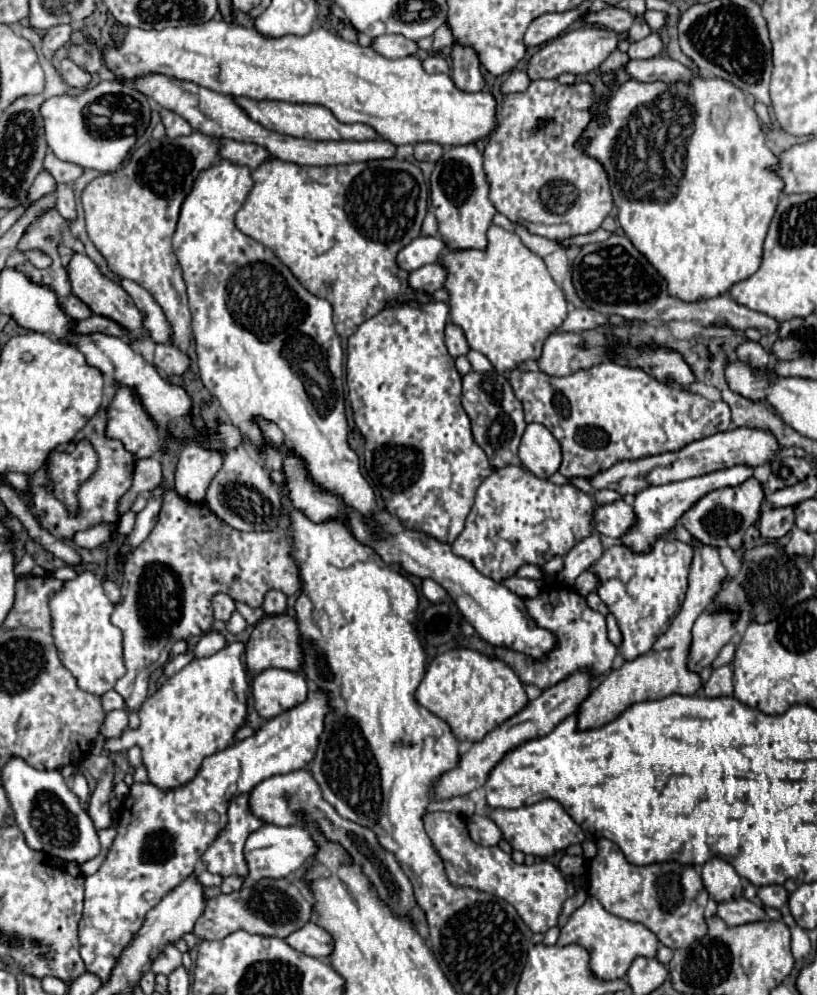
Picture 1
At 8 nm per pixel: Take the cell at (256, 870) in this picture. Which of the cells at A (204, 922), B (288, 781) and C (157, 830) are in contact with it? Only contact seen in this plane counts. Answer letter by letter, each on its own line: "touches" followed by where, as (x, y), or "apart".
A: touches (265, 877)
B: touches (285, 825)
C: apart

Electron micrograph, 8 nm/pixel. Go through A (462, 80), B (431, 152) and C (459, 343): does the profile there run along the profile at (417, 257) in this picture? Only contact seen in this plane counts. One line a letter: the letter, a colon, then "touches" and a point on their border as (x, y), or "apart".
A: apart
B: apart
C: apart

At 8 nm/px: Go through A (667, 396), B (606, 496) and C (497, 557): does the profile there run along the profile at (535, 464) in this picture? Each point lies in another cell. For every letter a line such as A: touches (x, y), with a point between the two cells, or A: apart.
A: touches (554, 437)
B: apart
C: touches (533, 473)

